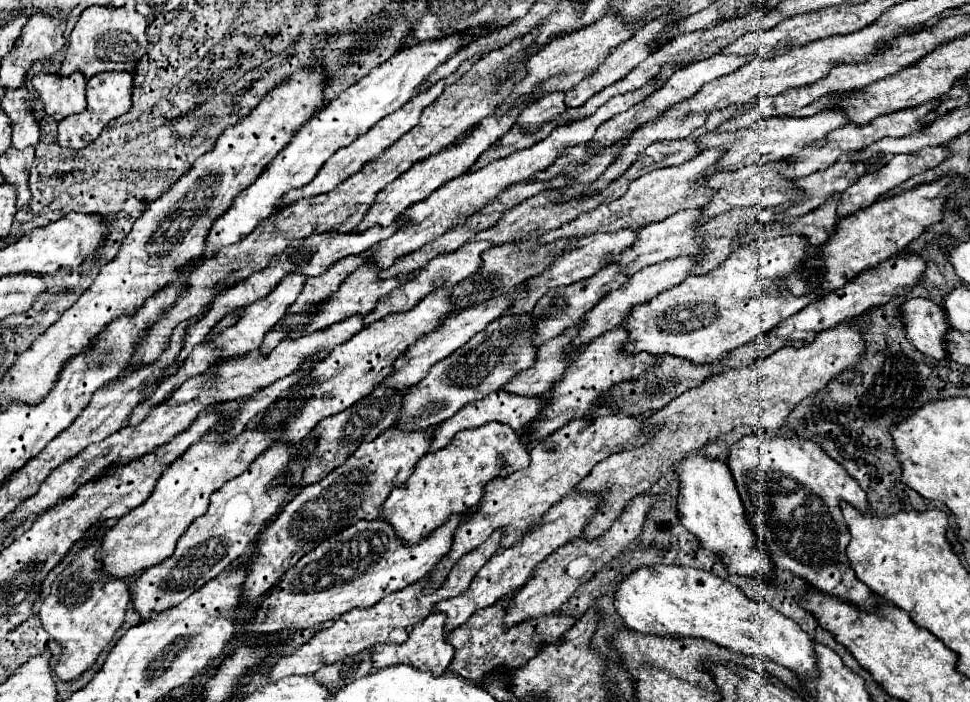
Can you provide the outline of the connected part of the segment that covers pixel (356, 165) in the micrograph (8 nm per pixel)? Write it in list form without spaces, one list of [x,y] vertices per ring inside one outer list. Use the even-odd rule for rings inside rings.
[[[477,55],[477,57],[471,57],[471,59],[463,61],[463,63],[459,65],[459,69],[457,69],[453,75],[449,75],[449,77],[437,81],[437,83],[431,85],[429,89],[419,91],[409,103],[405,103],[405,107],[401,107],[401,111],[393,111],[393,115],[387,115],[385,119],[381,119],[379,123],[375,123],[365,135],[361,135],[361,139],[357,139],[357,143],[351,143],[349,147],[341,147],[341,151],[335,151],[335,155],[329,157],[329,161],[325,163],[325,167],[321,167],[321,175],[317,175],[317,179],[313,179],[313,183],[309,183],[309,187],[301,187],[301,191],[291,191],[289,195],[285,195],[285,199],[281,199],[281,203],[279,203],[279,207],[283,207],[285,203],[295,203],[295,201],[299,201],[299,199],[305,199],[305,197],[313,197],[313,195],[331,191],[335,185],[339,185],[341,181],[345,181],[349,175],[357,173],[365,163],[369,163],[369,159],[377,159],[377,155],[381,155],[381,151],[383,151],[385,147],[389,147],[389,145],[395,143],[401,135],[405,135],[409,129],[415,127],[415,123],[417,123],[419,117],[421,117],[421,111],[423,111],[429,103],[433,103],[433,101],[443,93],[445,87],[449,87],[451,83],[455,83],[455,81],[457,81],[463,73],[467,73],[467,71],[471,69],[471,65],[477,63],[479,59],[481,59],[481,57]]]

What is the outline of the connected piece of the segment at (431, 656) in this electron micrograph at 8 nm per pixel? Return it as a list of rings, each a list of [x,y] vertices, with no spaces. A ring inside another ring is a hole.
[[[435,611],[431,613],[425,621],[421,621],[417,627],[413,627],[413,631],[409,633],[409,639],[401,645],[391,645],[391,643],[379,643],[375,645],[375,653],[373,653],[373,659],[375,659],[375,667],[381,669],[381,667],[389,667],[389,665],[397,665],[397,663],[413,663],[415,667],[421,667],[421,669],[429,669],[433,671],[433,675],[443,675],[447,671],[447,667],[451,665],[453,661],[453,655],[455,655],[455,649],[451,643],[447,643],[447,635],[445,635],[445,619],[447,615],[441,611]]]

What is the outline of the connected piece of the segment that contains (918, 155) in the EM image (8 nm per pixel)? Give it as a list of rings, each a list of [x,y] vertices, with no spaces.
[[[945,145],[927,147],[927,149],[921,149],[921,151],[915,151],[915,153],[899,153],[899,155],[893,155],[893,159],[891,159],[885,167],[881,167],[881,169],[875,171],[875,173],[865,173],[859,181],[855,181],[849,189],[845,189],[845,191],[841,193],[841,205],[837,207],[837,215],[847,217],[847,215],[851,215],[851,213],[855,213],[855,211],[859,211],[859,209],[863,209],[863,207],[869,207],[869,205],[871,205],[879,195],[883,195],[885,191],[901,185],[903,181],[907,181],[909,177],[913,177],[913,175],[917,175],[917,173],[923,173],[923,171],[927,171],[927,169],[937,167],[937,165],[939,165],[941,161],[945,161],[945,159],[949,159],[949,147],[945,147]]]

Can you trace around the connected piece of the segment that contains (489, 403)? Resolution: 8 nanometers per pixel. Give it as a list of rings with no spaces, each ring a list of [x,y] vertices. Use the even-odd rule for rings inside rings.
[[[495,391],[493,395],[487,395],[485,399],[481,399],[481,403],[469,403],[469,407],[463,407],[461,411],[457,411],[457,415],[453,415],[453,419],[447,419],[445,423],[441,423],[437,427],[437,435],[433,435],[433,449],[431,451],[437,451],[441,447],[445,447],[453,437],[455,433],[463,431],[463,429],[471,429],[471,427],[481,427],[489,421],[499,421],[499,423],[505,423],[509,427],[513,427],[515,431],[521,431],[523,427],[531,425],[537,415],[547,407],[551,399],[549,397],[543,397],[543,395],[537,395],[537,397],[527,397],[527,395],[515,395],[515,393],[507,393],[507,391]]]

